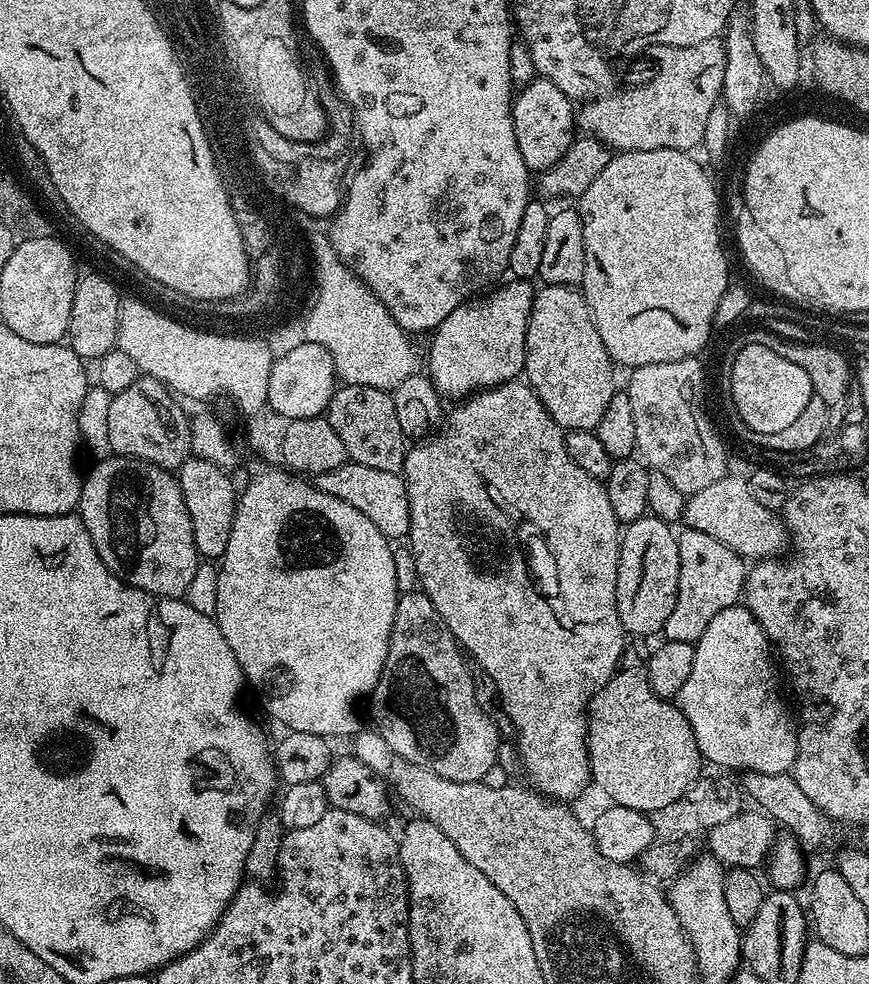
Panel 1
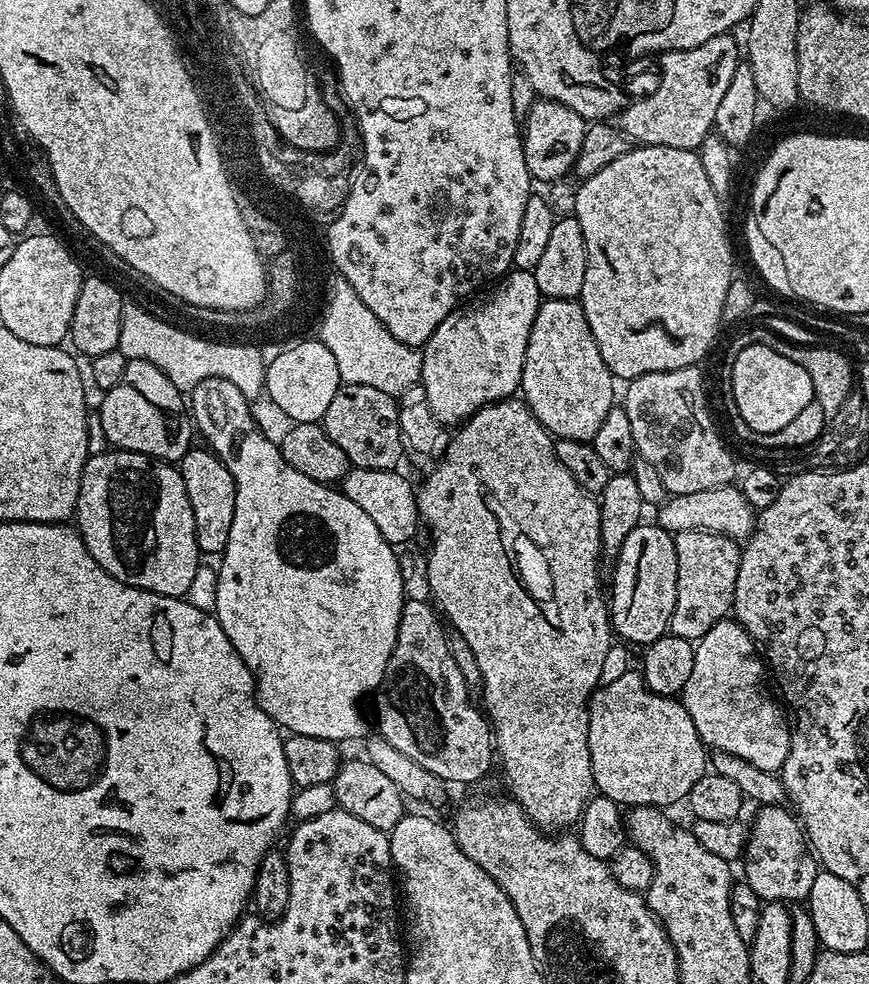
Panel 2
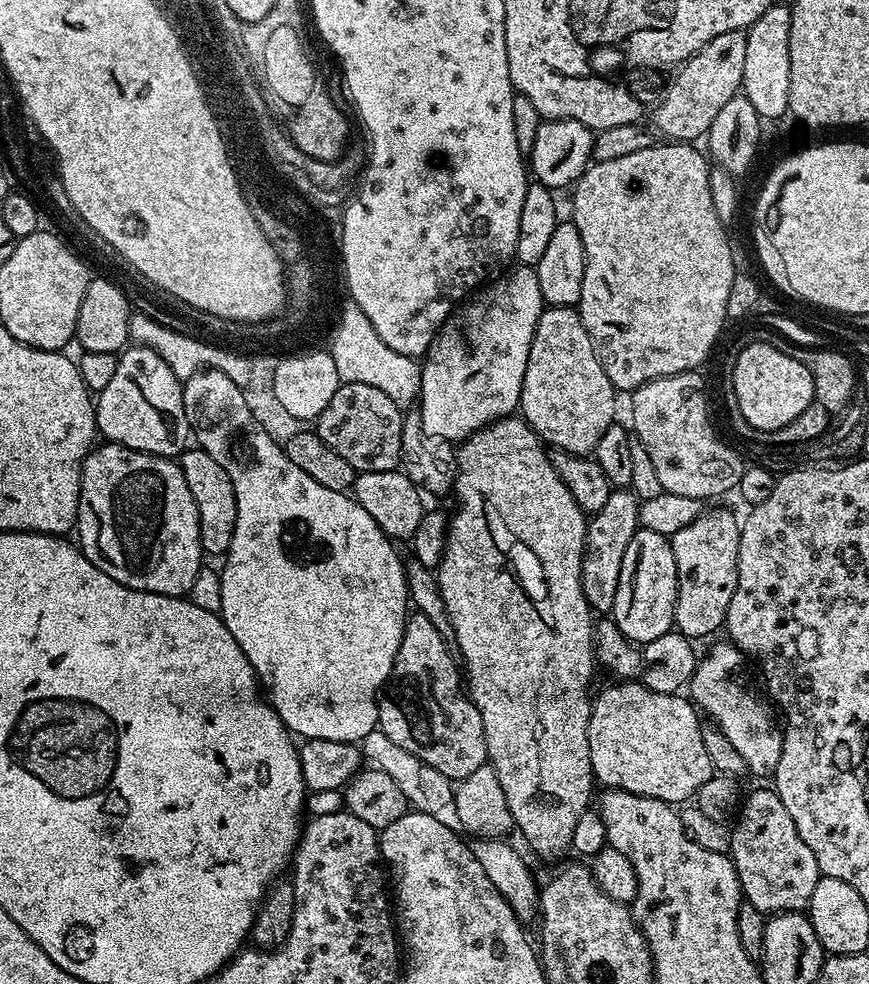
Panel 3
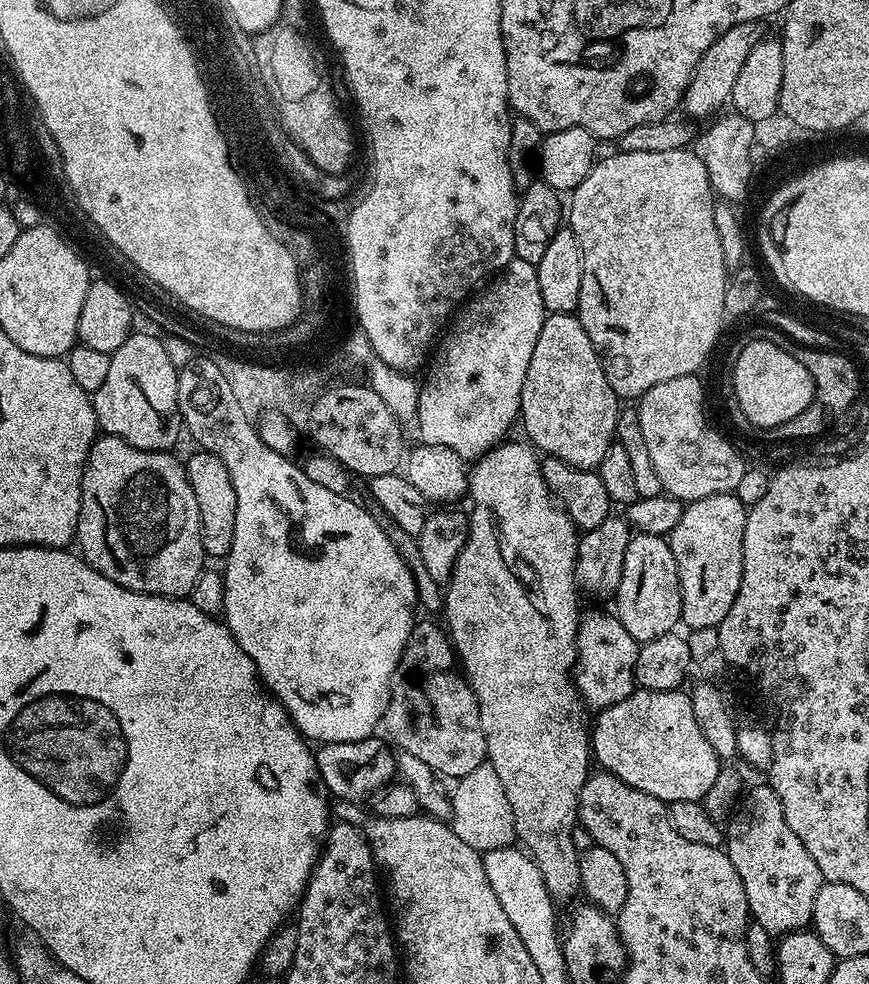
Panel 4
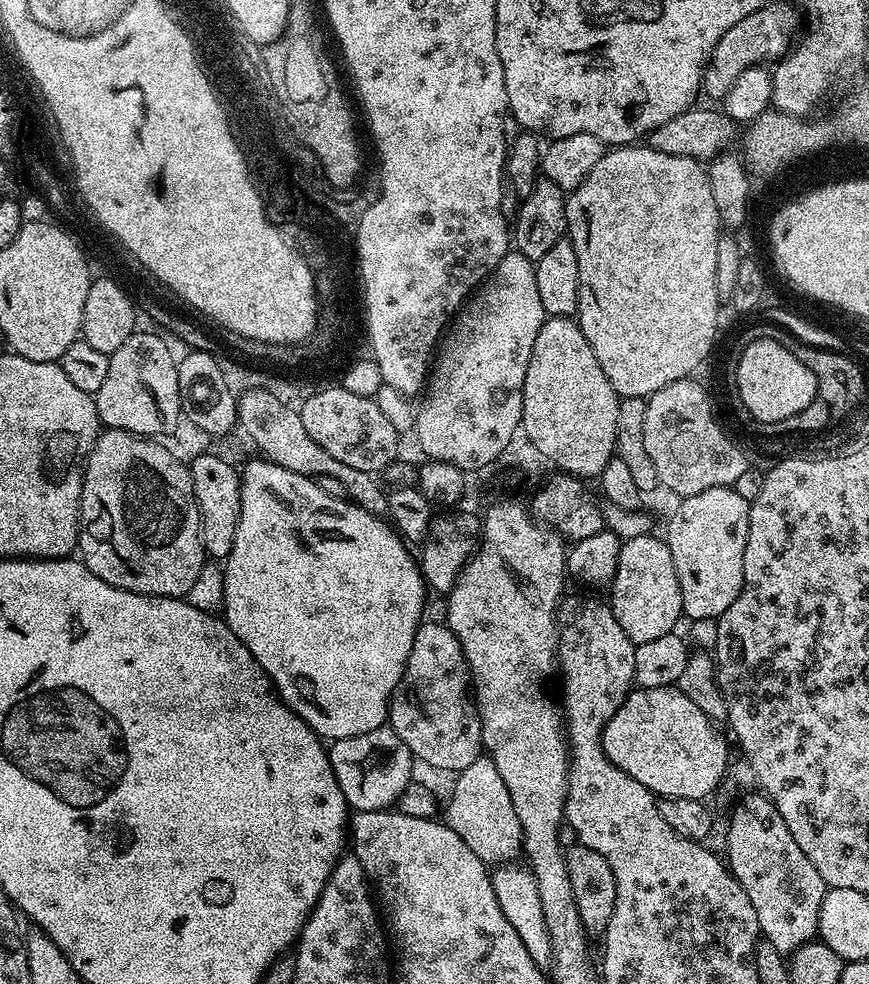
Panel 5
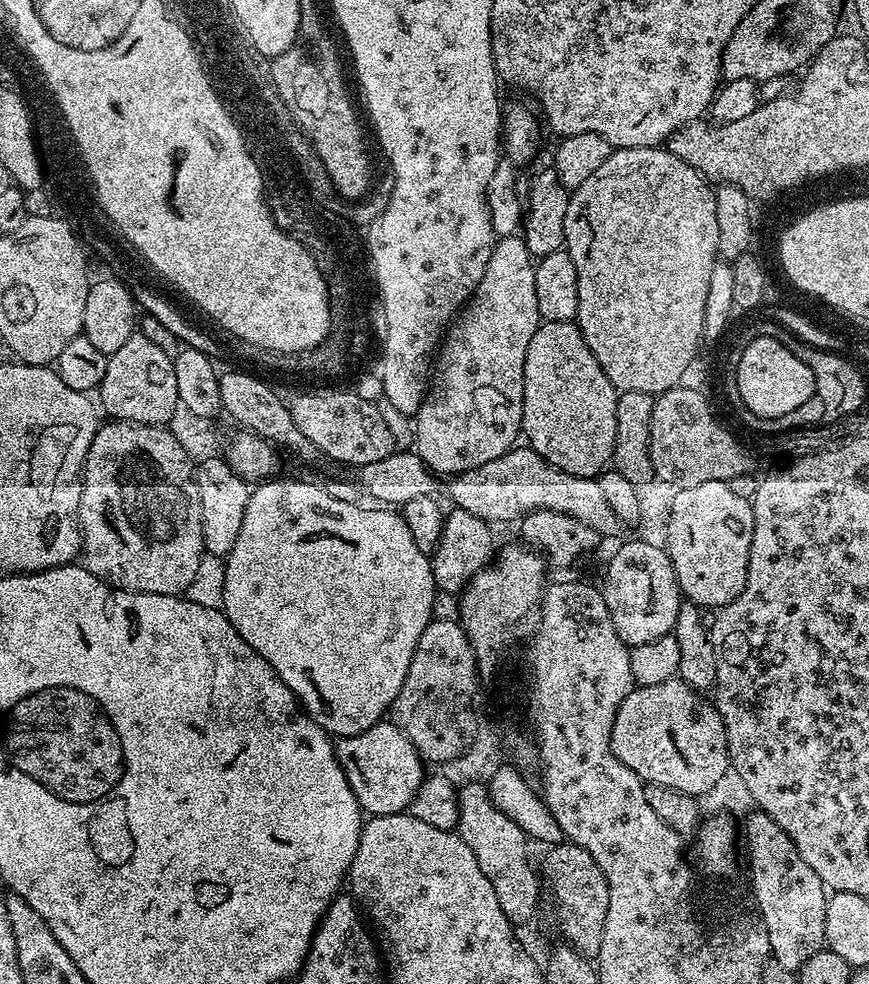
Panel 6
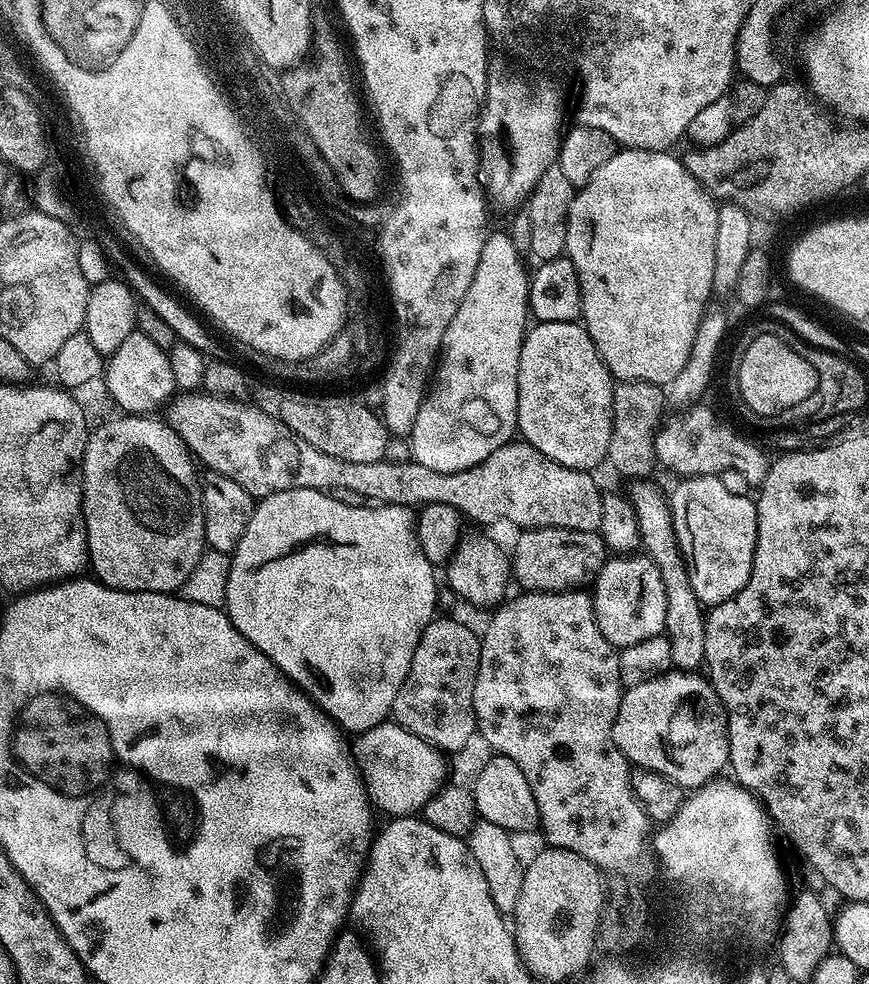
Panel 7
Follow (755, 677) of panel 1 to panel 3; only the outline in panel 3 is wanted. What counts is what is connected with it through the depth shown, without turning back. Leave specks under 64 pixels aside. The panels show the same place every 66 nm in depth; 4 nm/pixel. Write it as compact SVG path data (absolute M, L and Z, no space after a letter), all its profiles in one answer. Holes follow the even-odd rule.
M723 642L724 644L716 644L708 653L699 657L696 673L692 675L692 683L690 685L690 696L694 701L697 709L701 713L709 712L711 719L722 734L726 734L726 738L730 738L730 746L734 746L734 750L738 750L738 754L742 754L742 758L746 762L748 772L756 776L771 777L775 773L778 766L778 758L782 758L782 742L784 734L781 725L772 717L773 709L767 703L763 704L750 689L744 685L744 664L746 665L746 657L743 652L736 649L736 645L731 642Z

